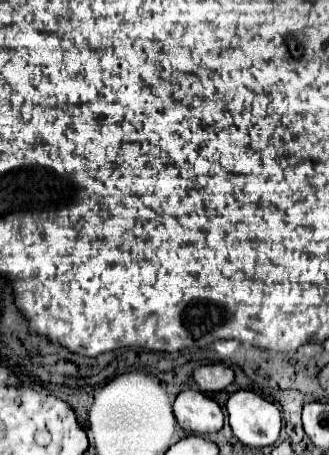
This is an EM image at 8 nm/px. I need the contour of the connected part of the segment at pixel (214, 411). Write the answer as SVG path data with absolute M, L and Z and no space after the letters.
M186 388L176 396L174 416L178 424L192 434L218 432L224 424L224 414L218 402L192 388Z

